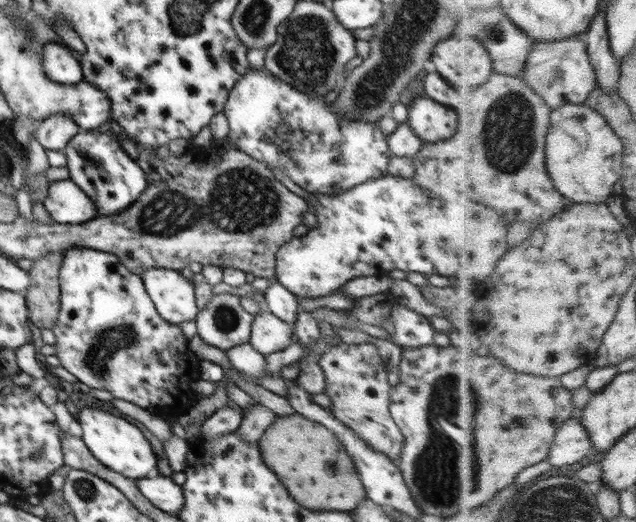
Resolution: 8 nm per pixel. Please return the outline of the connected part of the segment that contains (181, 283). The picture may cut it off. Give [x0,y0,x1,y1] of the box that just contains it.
[140,267,199,325]

